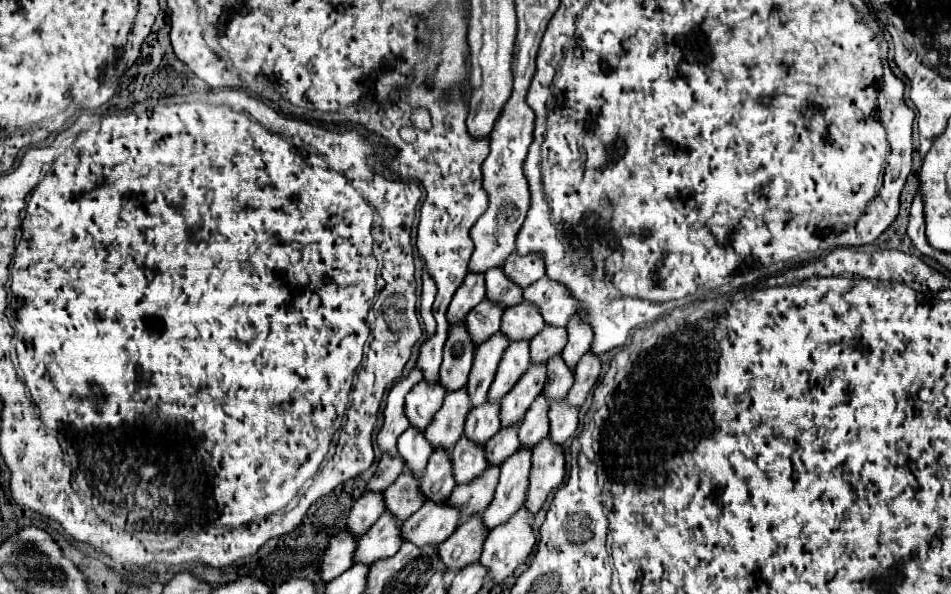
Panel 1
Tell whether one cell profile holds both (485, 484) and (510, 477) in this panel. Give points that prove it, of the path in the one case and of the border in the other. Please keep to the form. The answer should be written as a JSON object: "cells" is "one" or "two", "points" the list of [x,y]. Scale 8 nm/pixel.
{"cells":"two","points":[[481,514],[489,507],[489,504],[493,501],[494,493],[498,484],[498,477],[500,477],[500,465]]}

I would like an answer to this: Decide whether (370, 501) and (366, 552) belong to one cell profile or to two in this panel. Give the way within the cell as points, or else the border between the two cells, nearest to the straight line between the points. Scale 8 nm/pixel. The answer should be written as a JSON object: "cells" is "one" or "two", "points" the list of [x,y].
{"cells":"two","points":[[360,537],[365,535],[365,532],[368,532],[369,528],[386,511]]}

